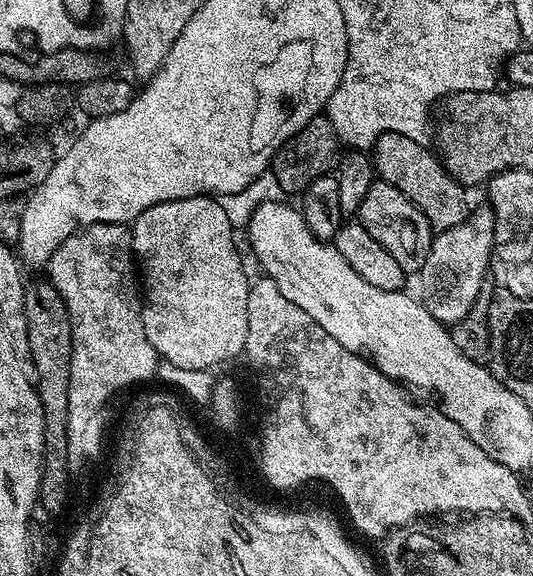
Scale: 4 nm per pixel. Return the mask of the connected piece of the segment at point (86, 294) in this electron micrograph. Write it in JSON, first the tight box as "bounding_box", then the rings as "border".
{"bounding_box":[46,222,158,466],"border":[[[96,222],[71,234],[57,248],[46,267],[47,277],[65,302],[73,332],[73,356],[70,364],[69,415],[66,416],[68,465],[84,466],[100,454],[104,446],[104,429],[108,426],[108,405],[119,390],[144,382],[157,373],[158,355],[146,340],[142,324],[142,290],[138,285],[138,266],[132,252],[132,235],[127,225]]]}

